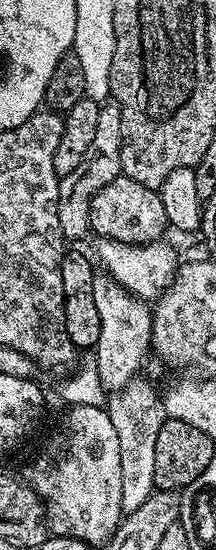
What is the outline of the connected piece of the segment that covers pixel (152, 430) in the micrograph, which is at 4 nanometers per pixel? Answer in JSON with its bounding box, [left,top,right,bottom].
[109,376,166,512]

